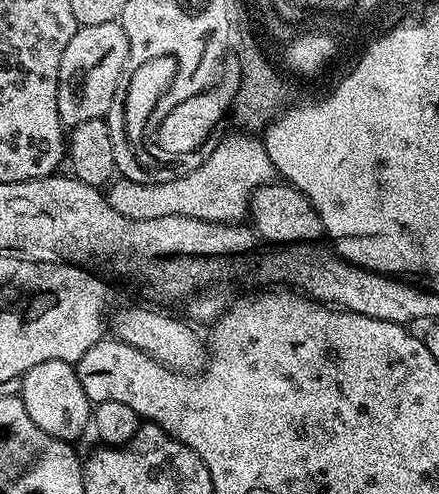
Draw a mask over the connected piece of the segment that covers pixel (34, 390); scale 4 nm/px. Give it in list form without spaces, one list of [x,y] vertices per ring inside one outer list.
[[[47,360],[47,364],[35,364],[20,379],[19,397],[27,408],[27,416],[51,436],[73,444],[84,430],[90,429],[91,403],[87,392],[83,392],[83,384],[79,384],[76,369],[68,362]]]

